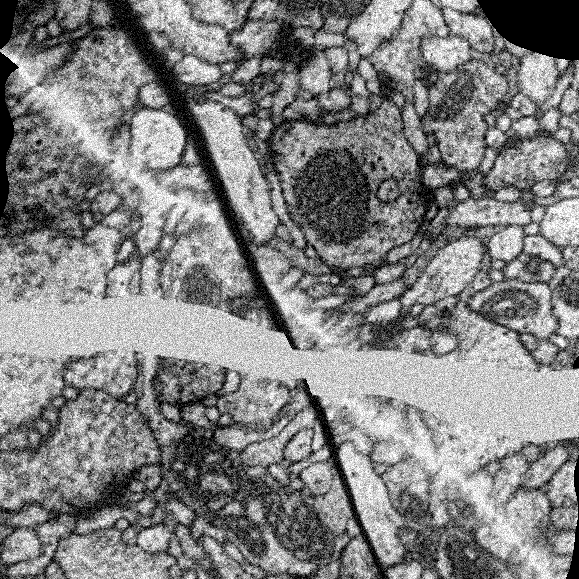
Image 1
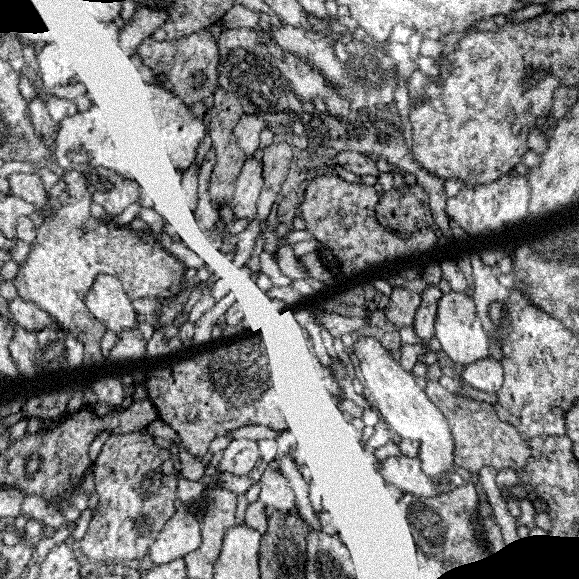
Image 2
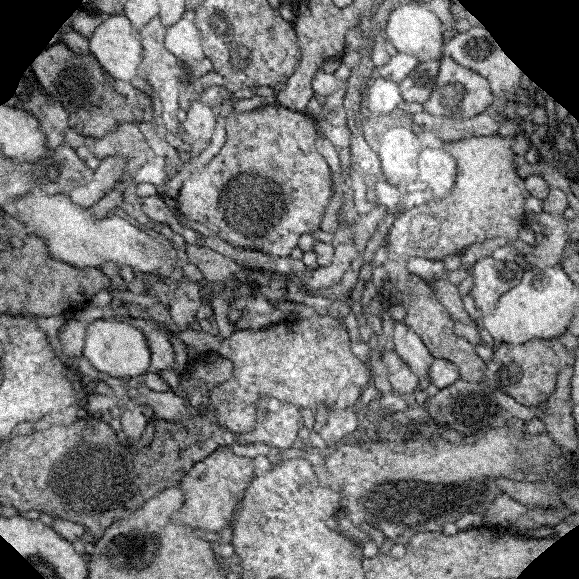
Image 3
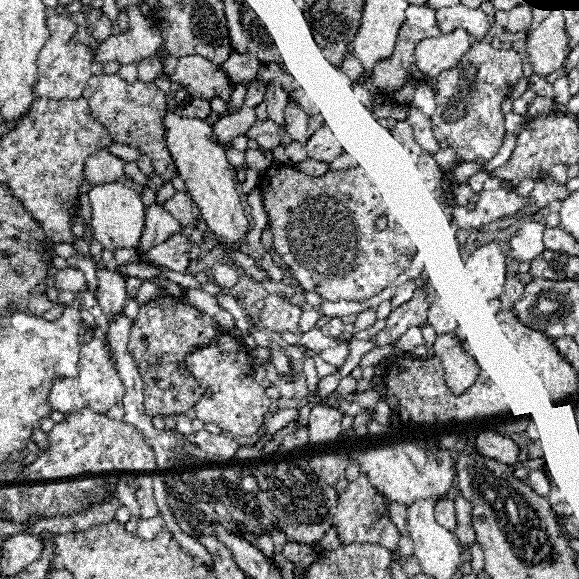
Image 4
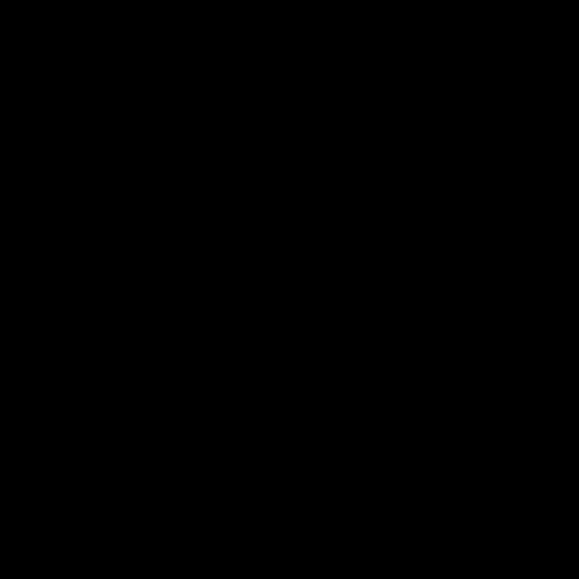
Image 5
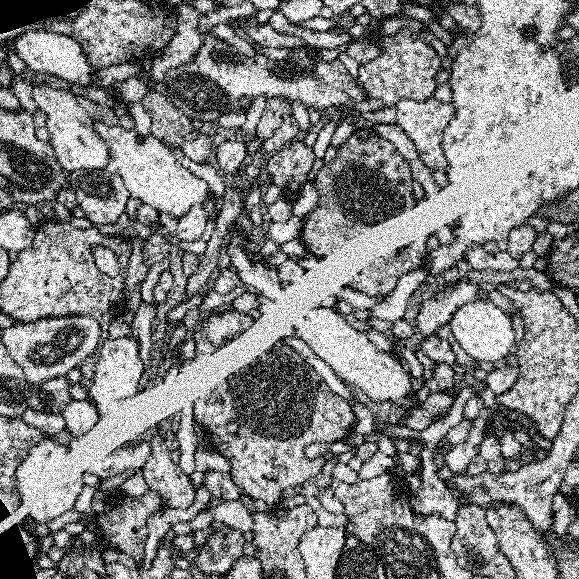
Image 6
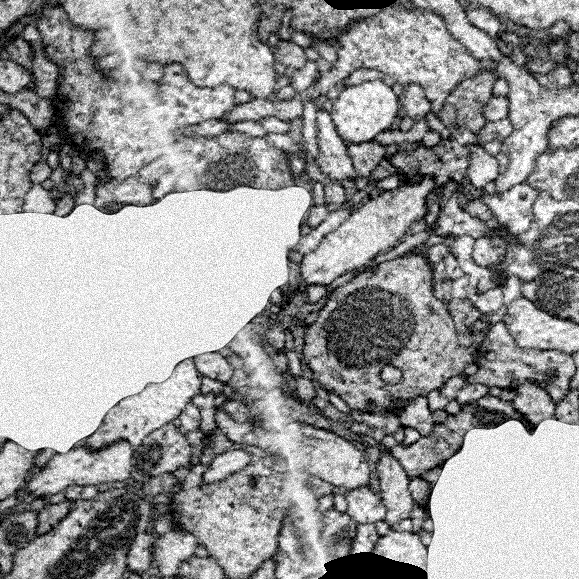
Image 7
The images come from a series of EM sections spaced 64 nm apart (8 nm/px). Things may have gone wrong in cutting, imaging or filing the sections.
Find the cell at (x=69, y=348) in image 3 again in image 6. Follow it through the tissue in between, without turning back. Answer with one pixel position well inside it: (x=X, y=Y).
(x=503, y=379)

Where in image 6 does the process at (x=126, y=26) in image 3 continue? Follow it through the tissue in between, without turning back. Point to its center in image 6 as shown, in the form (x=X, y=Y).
(x=319, y=549)

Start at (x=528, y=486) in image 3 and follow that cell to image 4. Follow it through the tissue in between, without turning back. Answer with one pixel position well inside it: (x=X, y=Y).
(x=254, y=562)

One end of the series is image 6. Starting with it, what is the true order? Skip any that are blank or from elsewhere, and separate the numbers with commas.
6, 7, 1, 4, 2, 3

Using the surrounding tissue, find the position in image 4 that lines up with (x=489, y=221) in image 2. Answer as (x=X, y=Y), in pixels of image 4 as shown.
(x=86, y=374)

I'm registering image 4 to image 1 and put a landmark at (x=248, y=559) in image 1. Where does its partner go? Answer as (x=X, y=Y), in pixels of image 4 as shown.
(x=250, y=533)

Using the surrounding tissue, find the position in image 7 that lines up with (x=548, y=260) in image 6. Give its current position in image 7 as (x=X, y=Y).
(x=314, y=28)

